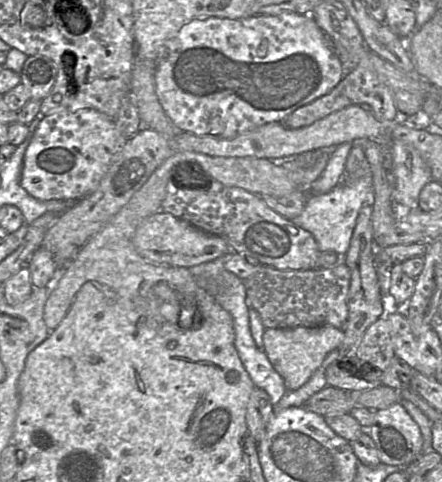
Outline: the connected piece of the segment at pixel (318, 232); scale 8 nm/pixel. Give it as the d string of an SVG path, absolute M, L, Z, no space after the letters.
M342 144L335 148L325 170L311 183L307 192L313 194L306 201L302 212L292 220L308 231L316 240L320 251L334 252L342 260L349 248L361 209L374 204L373 177L369 172L349 183L345 183L346 163L355 144Z

